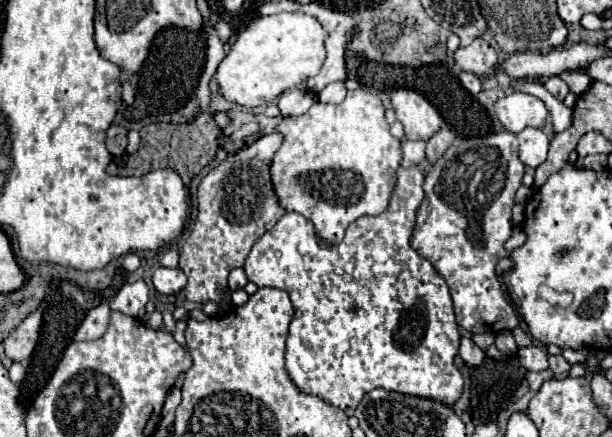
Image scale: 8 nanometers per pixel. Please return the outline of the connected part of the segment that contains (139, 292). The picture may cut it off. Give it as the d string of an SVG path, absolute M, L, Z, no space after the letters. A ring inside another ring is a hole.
M138 279L134 283L126 283L116 297L110 301L110 309L122 311L124 315L136 317L136 319L144 319L144 307L148 303L148 285Z

